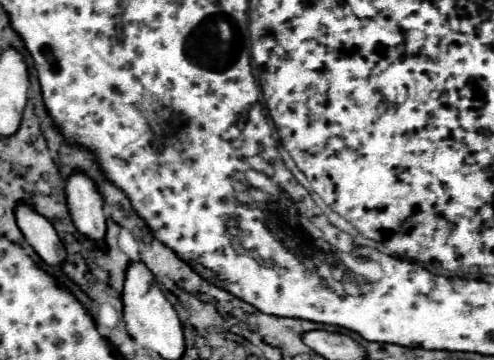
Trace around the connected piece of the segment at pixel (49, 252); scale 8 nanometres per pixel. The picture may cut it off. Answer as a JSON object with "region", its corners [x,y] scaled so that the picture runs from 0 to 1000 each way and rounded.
{"region":[[[40,564],[40,575],[32,575],[32,619],[49,647],[49,664],[69,686],[85,725],[101,736],[130,731],[134,692],[89,597],[81,597],[69,575],[57,575],[57,564]]]}

